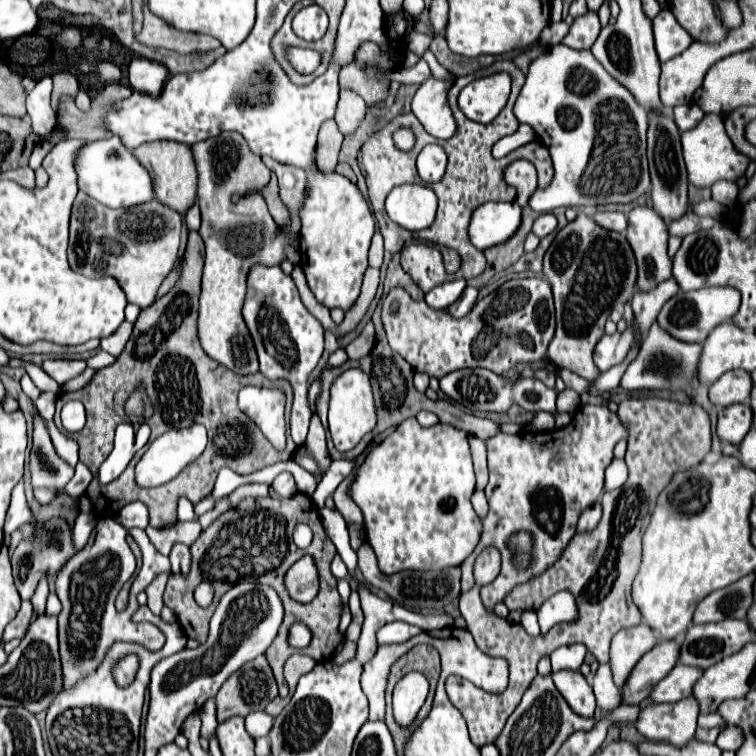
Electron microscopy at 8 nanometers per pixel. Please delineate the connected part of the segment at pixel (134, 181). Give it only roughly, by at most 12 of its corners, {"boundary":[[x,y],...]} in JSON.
{"boundary":[[110,139],[78,153],[78,187],[106,207],[154,199],[132,151]]}

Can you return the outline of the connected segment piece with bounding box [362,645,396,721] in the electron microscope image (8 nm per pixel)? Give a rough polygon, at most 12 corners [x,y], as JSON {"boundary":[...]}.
{"boundary":[[380,645],[366,663],[362,690],[370,719],[384,719],[386,661],[396,661],[396,645]]}

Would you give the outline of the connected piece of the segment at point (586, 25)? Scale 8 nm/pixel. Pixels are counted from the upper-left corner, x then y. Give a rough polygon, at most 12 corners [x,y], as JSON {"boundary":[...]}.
{"boundary":[[598,13],[576,17],[564,45],[590,49],[602,29]]}

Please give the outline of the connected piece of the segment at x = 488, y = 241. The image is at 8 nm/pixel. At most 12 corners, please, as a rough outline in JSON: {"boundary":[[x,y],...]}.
{"boundary":[[484,203],[472,213],[470,241],[484,251],[506,243],[522,207]]}

